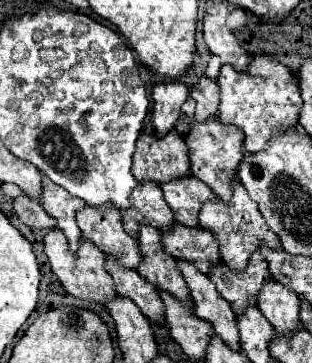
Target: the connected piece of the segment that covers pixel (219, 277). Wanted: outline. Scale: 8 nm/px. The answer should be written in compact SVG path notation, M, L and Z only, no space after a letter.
M254 251L244 271L232 271L226 263L218 263L218 267L212 269L212 281L216 283L218 293L232 305L234 313L242 313L248 305L256 305L256 295L262 287L262 283L268 279L268 263L260 255L260 251Z

